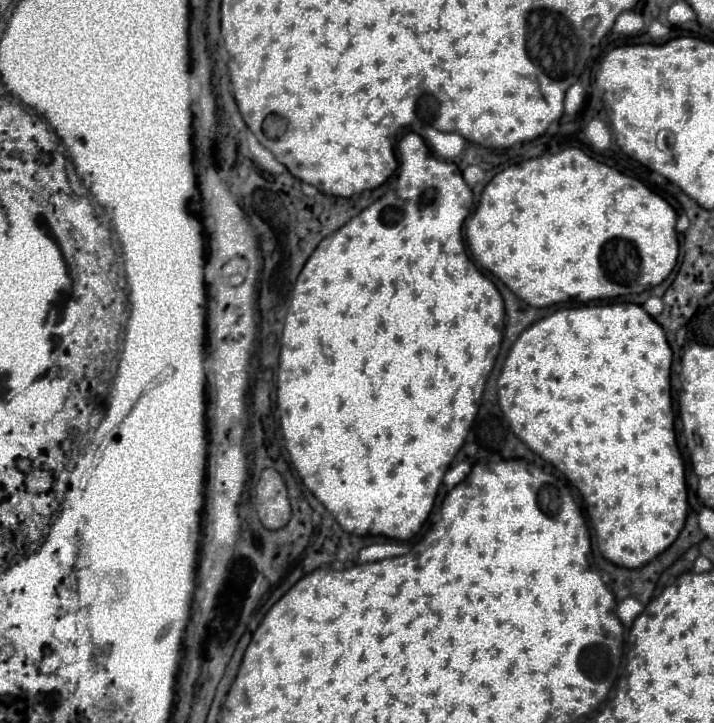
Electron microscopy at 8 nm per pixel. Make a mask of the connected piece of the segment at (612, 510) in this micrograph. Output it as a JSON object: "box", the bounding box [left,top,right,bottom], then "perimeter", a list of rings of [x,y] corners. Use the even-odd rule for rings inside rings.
{"box":[497,303,688,569],"perimeter":[[[615,303],[612,305],[581,305],[576,308],[562,308],[553,313],[551,317],[545,317],[537,321],[535,325],[527,327],[517,341],[513,343],[506,361],[497,379],[498,403],[501,403],[501,411],[511,423],[515,435],[527,443],[527,447],[537,453],[547,463],[555,465],[568,479],[587,503],[587,515],[593,525],[596,540],[601,555],[627,569],[637,569],[659,557],[667,547],[675,543],[679,537],[683,525],[685,525],[688,503],[685,484],[685,467],[681,461],[681,453],[677,449],[675,441],[675,415],[672,409],[670,371],[673,353],[667,345],[663,329],[657,325],[655,319],[651,319],[641,307],[632,303]]]}

